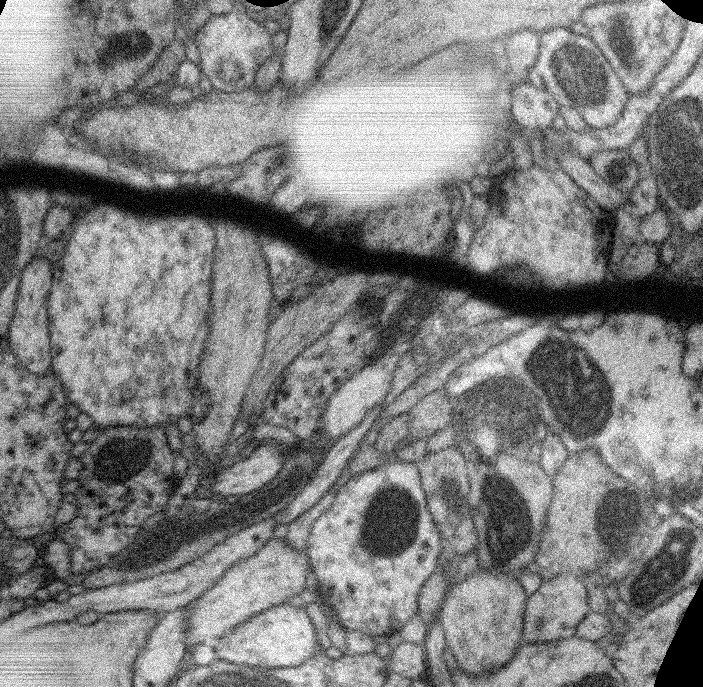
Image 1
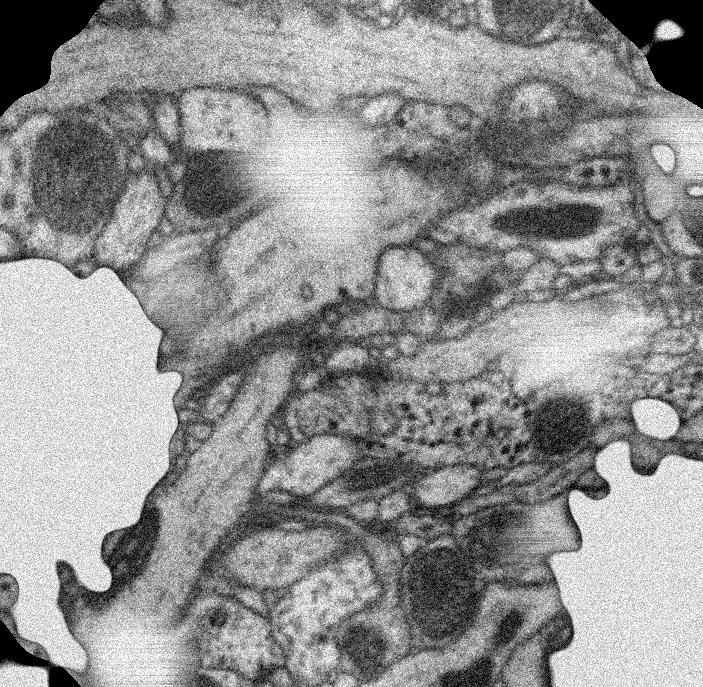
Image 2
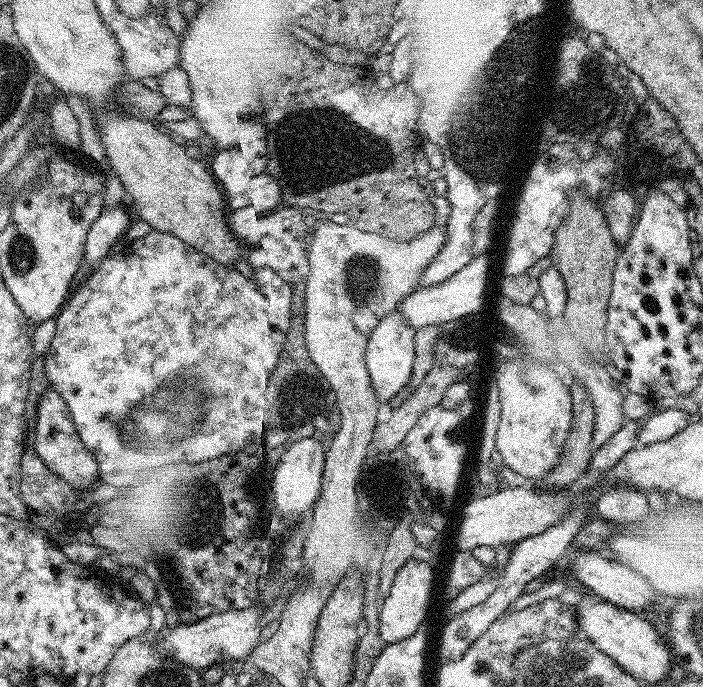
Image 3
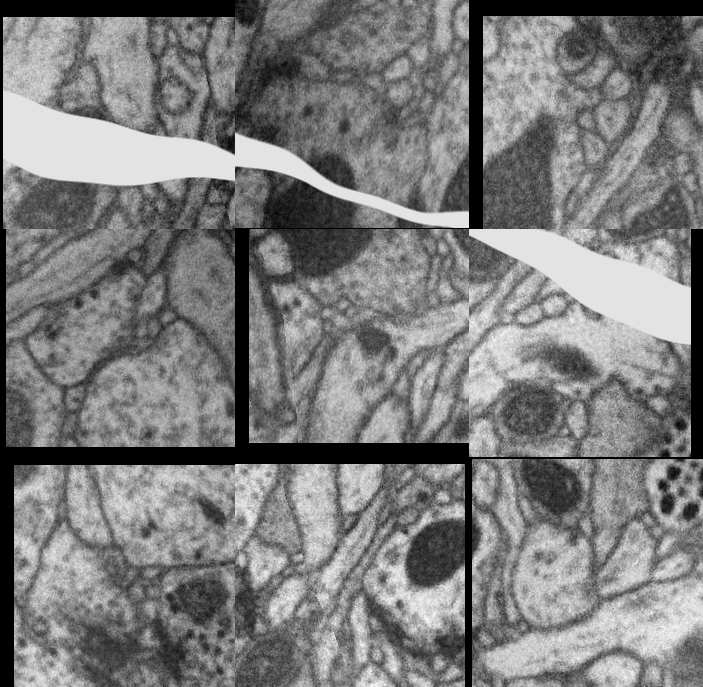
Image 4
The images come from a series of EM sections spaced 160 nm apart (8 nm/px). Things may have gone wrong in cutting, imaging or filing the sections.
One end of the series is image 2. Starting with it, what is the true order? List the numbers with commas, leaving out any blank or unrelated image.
2, 1, 4, 3

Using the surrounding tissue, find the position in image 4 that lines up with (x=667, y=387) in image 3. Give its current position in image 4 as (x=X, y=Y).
(x=679, y=524)

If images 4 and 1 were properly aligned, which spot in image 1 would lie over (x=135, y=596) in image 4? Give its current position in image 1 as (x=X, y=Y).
(x=50, y=440)

